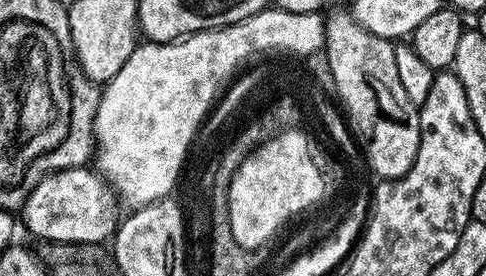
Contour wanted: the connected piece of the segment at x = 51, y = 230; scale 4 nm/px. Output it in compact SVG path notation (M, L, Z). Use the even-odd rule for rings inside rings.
M89 166L52 171L31 189L20 203L26 227L38 239L51 239L54 245L66 243L102 243L113 236L120 214L114 208L115 196L97 170Z

